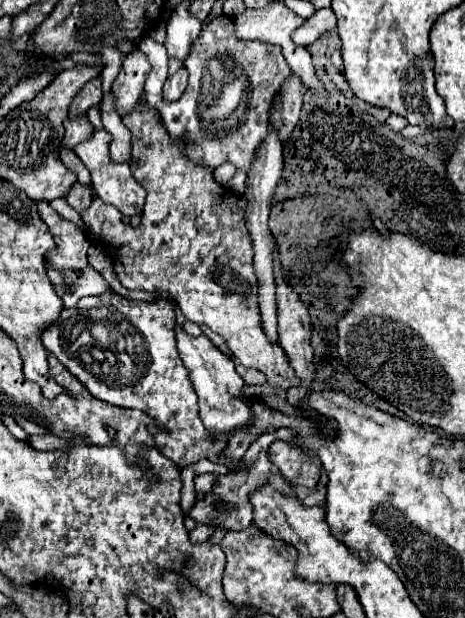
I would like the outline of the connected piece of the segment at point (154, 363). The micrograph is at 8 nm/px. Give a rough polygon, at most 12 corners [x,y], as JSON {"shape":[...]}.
{"shape":[[168,293],[64,309],[42,341],[94,397],[162,425],[182,469],[218,461]]}

